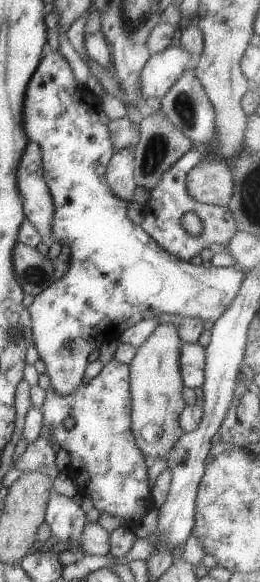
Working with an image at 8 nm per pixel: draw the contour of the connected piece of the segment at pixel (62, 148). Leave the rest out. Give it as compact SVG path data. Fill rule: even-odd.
M47 49L41 56L34 73L30 75L28 83L26 83L26 91L24 91L24 103L20 105L20 113L22 113L22 129L24 129L24 135L29 142L36 143L41 150L42 157L42 170L43 177L48 187L48 193L53 198L54 212L52 213L52 223L50 223L50 235L51 241L58 241L60 244L66 243L70 248L70 255L66 273L59 279L53 280L53 282L42 289L40 293L34 296L32 303L27 307L30 321L31 321L31 335L33 345L39 355L39 359L42 361L45 367L45 373L49 377L49 386L58 393L58 395L68 395L72 393L78 384L86 364L88 363L88 355L94 349L98 349L102 343L106 341L118 340L120 333L124 329L132 327L135 323L147 319L150 317L158 317L163 313L176 313L179 319L182 317L196 317L200 321L216 321L224 310L230 305L234 296L240 289L244 271L237 267L204 267L202 264L192 265L187 261L180 261L174 255L170 255L167 251L164 251L158 244L138 225L129 220L126 215L126 201L118 199L112 195L110 187L108 187L108 181L106 181L106 168L109 159L113 155L112 143L108 137L108 116L104 113L104 110L100 106L101 97L94 95L87 87L81 85L74 79L74 75L70 69L70 65L64 59L64 56L57 49Z

